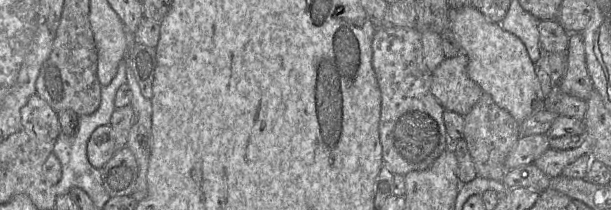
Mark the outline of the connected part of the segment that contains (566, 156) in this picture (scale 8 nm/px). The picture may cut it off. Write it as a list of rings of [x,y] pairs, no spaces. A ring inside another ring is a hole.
[[[583,137],[580,144],[567,150],[546,150],[533,163],[548,177],[555,178],[562,175],[563,169],[579,157],[590,154],[590,141]]]

